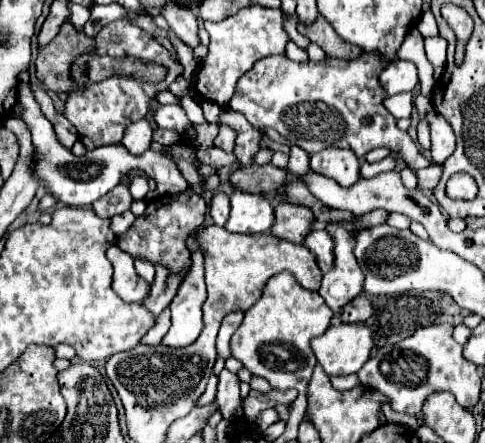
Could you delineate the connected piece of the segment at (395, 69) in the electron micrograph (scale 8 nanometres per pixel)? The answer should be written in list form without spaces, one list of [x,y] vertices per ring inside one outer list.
[[[396,58],[392,62],[392,66],[388,66],[382,72],[380,82],[382,82],[384,90],[388,92],[388,96],[394,96],[394,94],[400,94],[400,92],[410,92],[418,84],[416,64]]]

